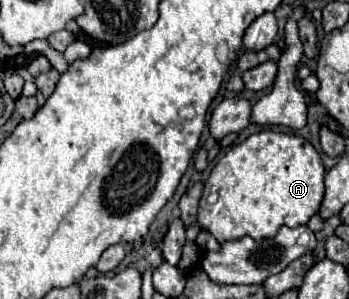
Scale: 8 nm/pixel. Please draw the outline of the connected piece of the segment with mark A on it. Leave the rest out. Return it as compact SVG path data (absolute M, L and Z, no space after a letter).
M270 130L252 134L244 142L230 148L212 168L198 206L198 224L202 230L210 232L220 244L240 240L246 234L254 240L274 238L280 226L306 224L318 212L324 196L324 174L326 168L320 160L320 154L304 138L292 134L276 134Z

